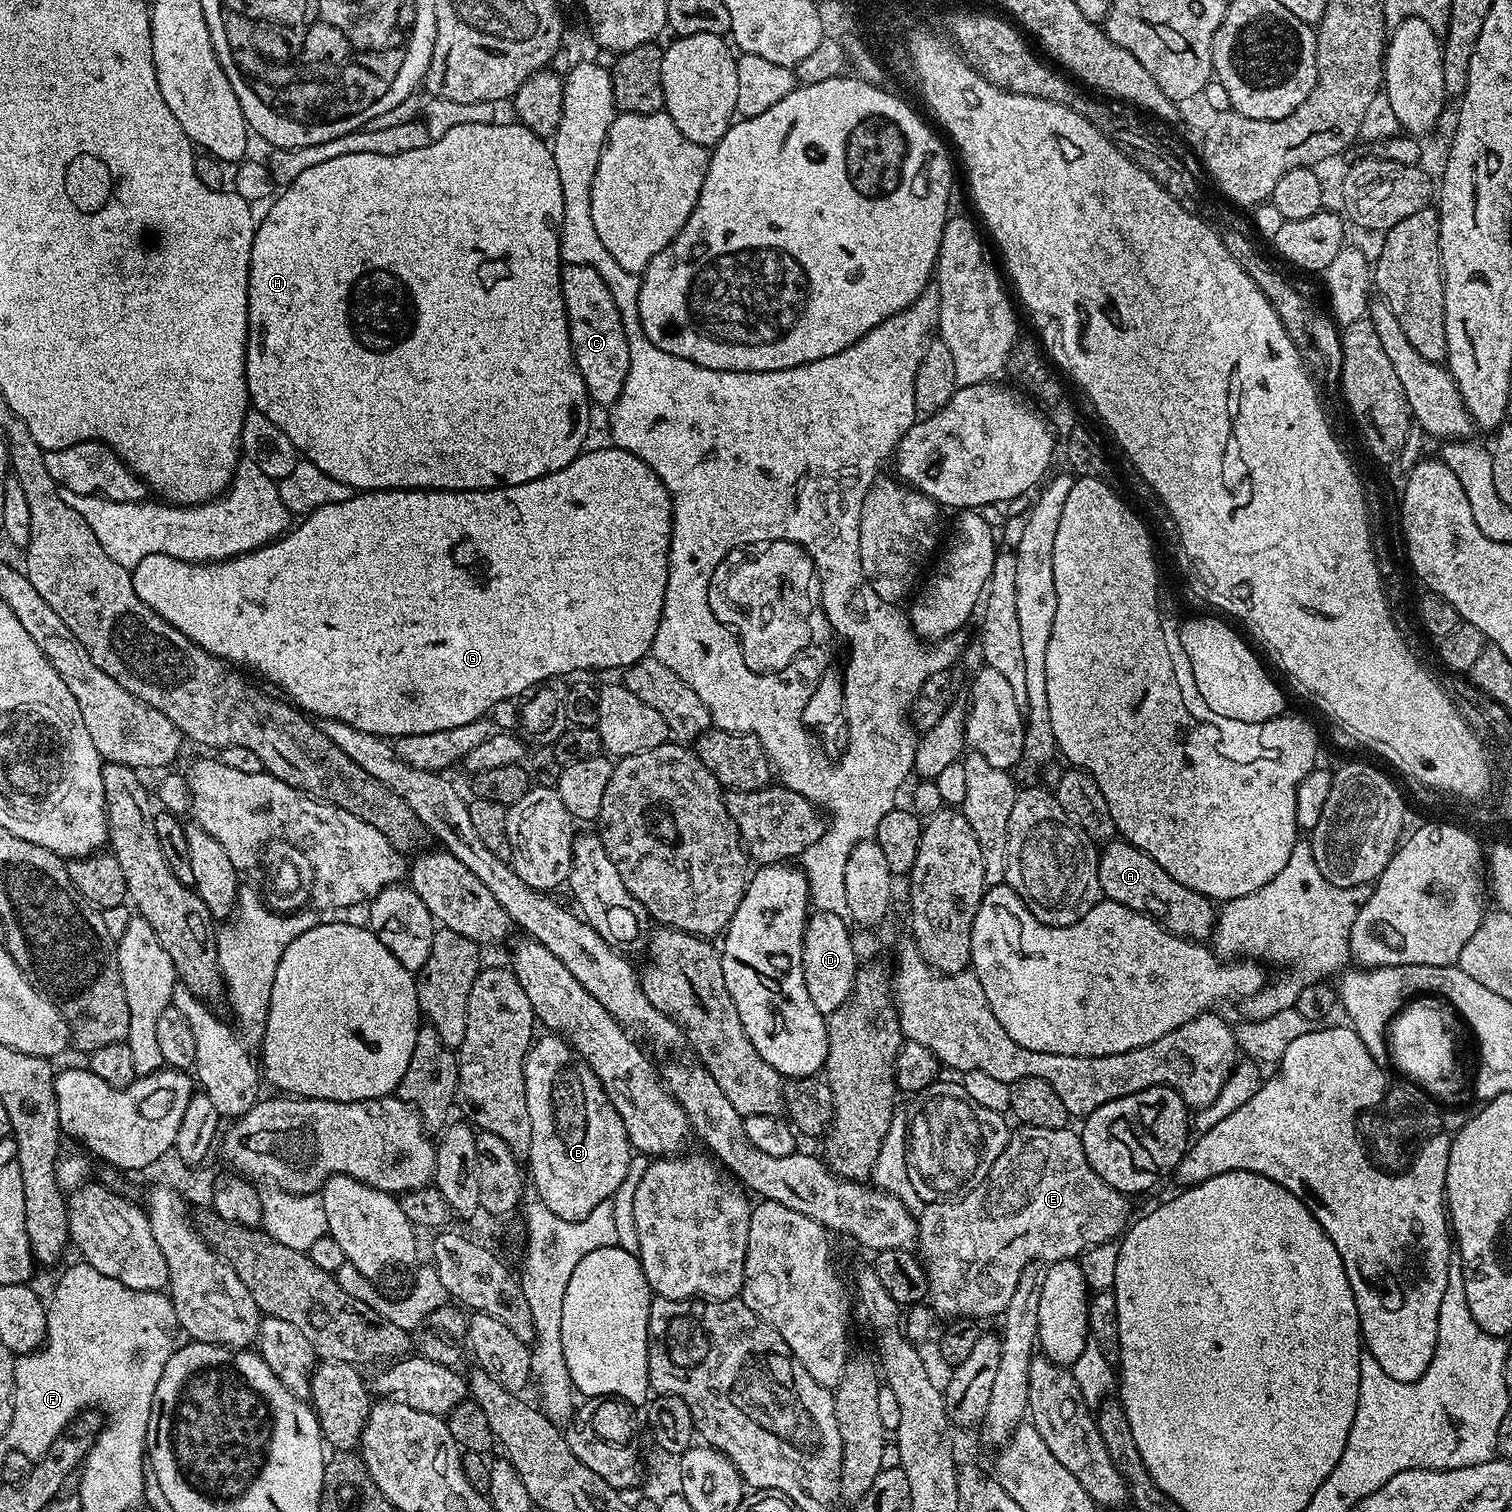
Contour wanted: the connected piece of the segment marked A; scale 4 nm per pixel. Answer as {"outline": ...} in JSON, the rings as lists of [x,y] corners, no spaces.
{"outline":[[[1113,838],[1103,845],[1098,862],[1098,882],[1101,893],[1107,899],[1118,902],[1122,906],[1130,906],[1130,910],[1145,912],[1152,919],[1157,920],[1166,931],[1176,936],[1204,942],[1213,935],[1218,915],[1217,905],[1207,896],[1190,890],[1190,886],[1182,886],[1182,882],[1174,882],[1174,878],[1170,878],[1170,874],[1166,874],[1166,870],[1162,870],[1162,866],[1154,862],[1154,858],[1150,858],[1141,848],[1135,848],[1123,838]]]}

